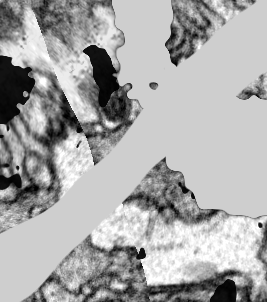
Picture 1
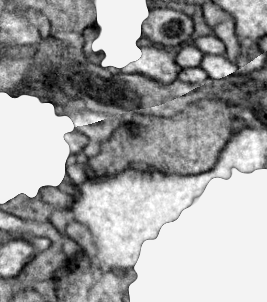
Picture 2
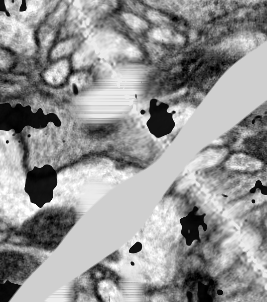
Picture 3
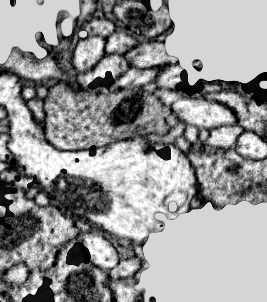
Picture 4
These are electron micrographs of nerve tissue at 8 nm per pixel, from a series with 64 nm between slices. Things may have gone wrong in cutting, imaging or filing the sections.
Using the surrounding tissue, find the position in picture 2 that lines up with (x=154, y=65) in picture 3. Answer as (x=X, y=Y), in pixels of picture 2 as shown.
(x=114, y=76)

